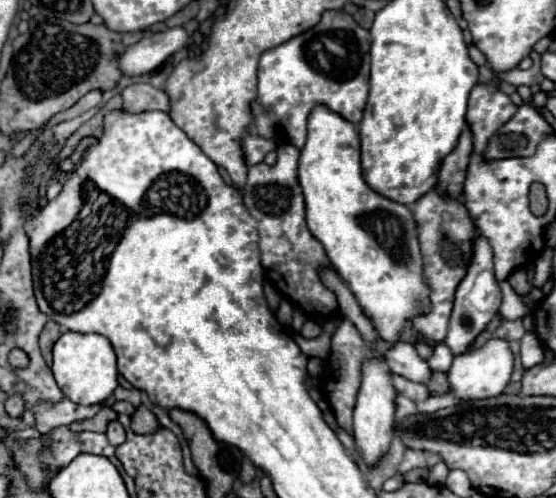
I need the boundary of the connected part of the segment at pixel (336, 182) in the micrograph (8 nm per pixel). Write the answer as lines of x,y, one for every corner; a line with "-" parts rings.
318,104
308,116
308,136
300,150
298,180
306,200
310,232
322,242
336,272
352,288
380,336
396,342
408,318
428,310
430,296
422,278
416,224
408,206
392,202
366,186
360,168
360,138
354,124
324,104

